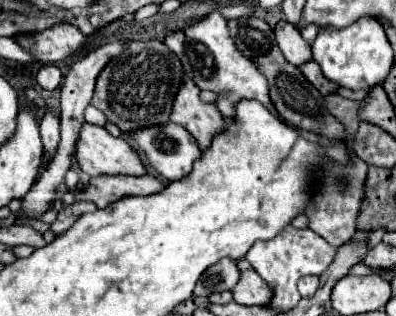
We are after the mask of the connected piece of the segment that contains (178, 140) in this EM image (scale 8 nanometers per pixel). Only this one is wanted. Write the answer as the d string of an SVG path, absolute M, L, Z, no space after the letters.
M166 123L166 127L144 127L136 131L128 131L126 135L132 141L136 141L136 145L144 151L150 167L168 181L176 181L188 175L192 171L192 163L200 155L196 139L184 127L178 127L176 123Z

